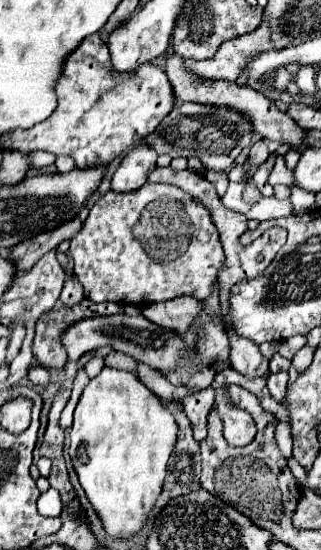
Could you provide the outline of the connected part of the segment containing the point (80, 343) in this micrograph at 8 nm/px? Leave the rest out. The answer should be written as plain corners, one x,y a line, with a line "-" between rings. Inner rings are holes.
108,315
108,317
90,317
90,319
82,319
78,323
74,323
62,339
66,351
68,351
68,359
78,359
80,355
94,351
98,347
112,347
116,351
122,351
130,357
134,357
136,361
142,361
146,365
150,365
152,369
158,371
168,371
170,367
174,369
182,359
184,359
184,337
172,329
164,329
152,321
148,321
144,315

